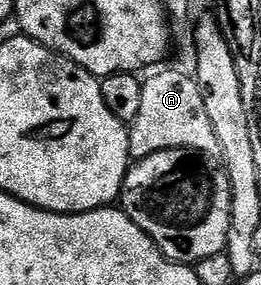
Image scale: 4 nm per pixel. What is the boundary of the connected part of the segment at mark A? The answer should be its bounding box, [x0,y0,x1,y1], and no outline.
[128,69,221,163]

